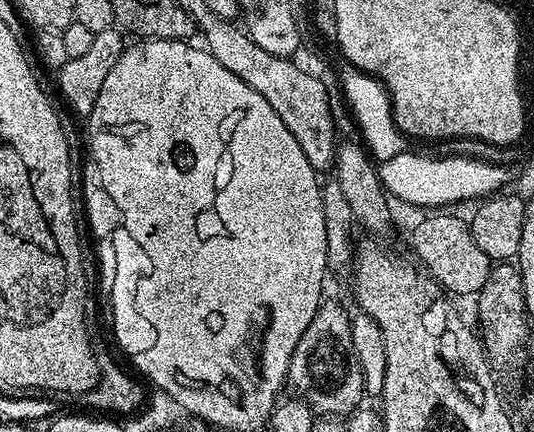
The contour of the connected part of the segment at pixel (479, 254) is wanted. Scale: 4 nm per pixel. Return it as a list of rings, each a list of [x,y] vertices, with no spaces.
[[[434,212],[430,216],[431,218],[416,223],[414,231],[410,234],[410,246],[415,254],[413,257],[421,263],[425,273],[429,274],[447,295],[478,295],[488,280],[492,263],[477,246],[476,240],[472,240],[470,223],[460,220],[449,212]]]

